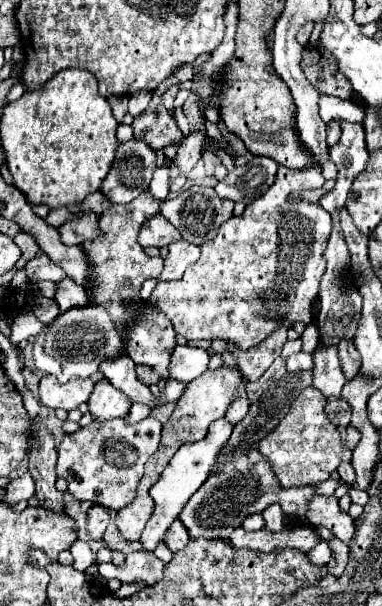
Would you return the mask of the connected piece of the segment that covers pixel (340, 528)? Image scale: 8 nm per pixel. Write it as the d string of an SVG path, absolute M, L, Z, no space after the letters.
M315 496L309 502L307 518L313 526L325 526L329 528L341 542L347 546L355 540L355 524L349 514L343 514L339 510L339 502L335 496Z

